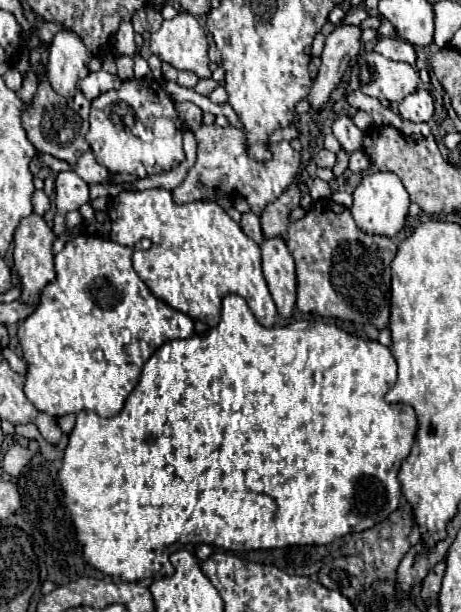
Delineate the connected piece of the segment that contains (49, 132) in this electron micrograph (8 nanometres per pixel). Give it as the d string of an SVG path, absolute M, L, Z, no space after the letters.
M47 80L39 84L37 96L33 98L33 106L23 106L21 110L23 128L27 132L29 142L37 148L37 152L65 160L71 168L75 166L77 158L89 150L89 144L85 140L85 134L89 130L87 116L89 116L89 100L81 92L77 92L75 98L63 98L51 88Z

